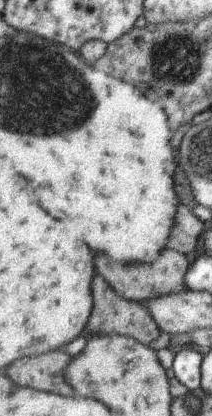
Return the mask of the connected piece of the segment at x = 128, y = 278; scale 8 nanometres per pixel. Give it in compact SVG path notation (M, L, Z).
M165 250L159 260L150 264L119 266L113 259L109 261L109 257L101 253L95 255L92 263L95 275L102 276L126 300L146 304L150 299L178 294L185 289L189 289L185 279L192 263L189 263L187 255L177 250Z

